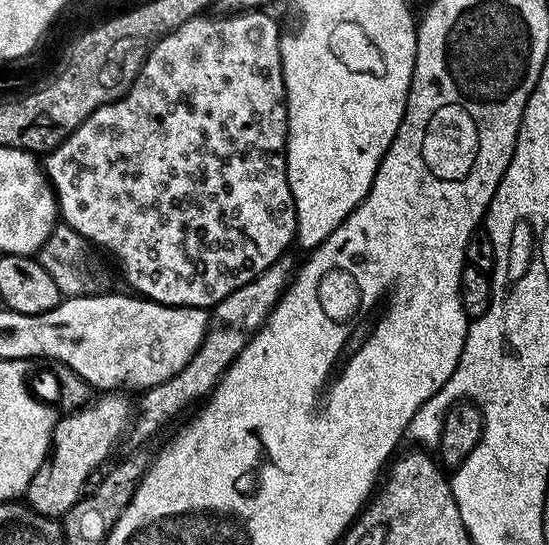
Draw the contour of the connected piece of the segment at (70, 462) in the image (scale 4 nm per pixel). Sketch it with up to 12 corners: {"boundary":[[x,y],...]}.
{"boundary":[[129,395],[55,423],[24,497],[61,518],[131,427]]}

